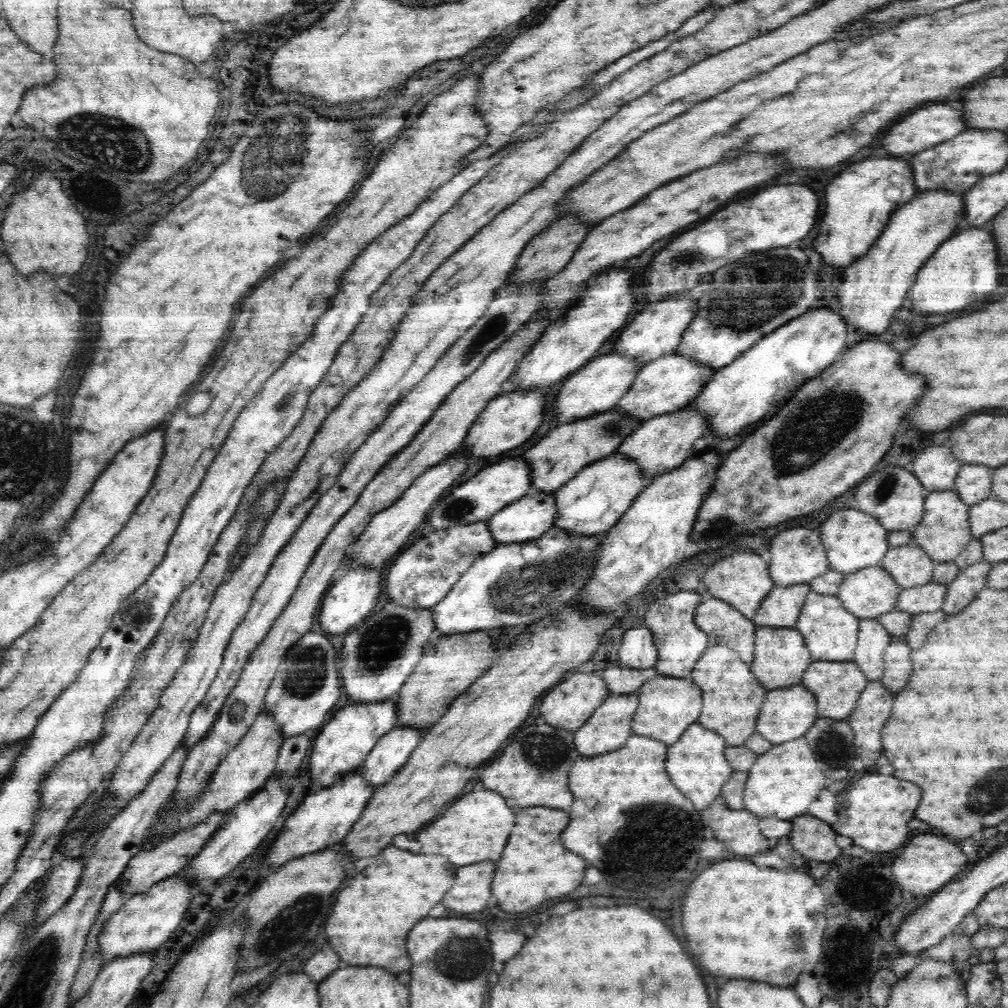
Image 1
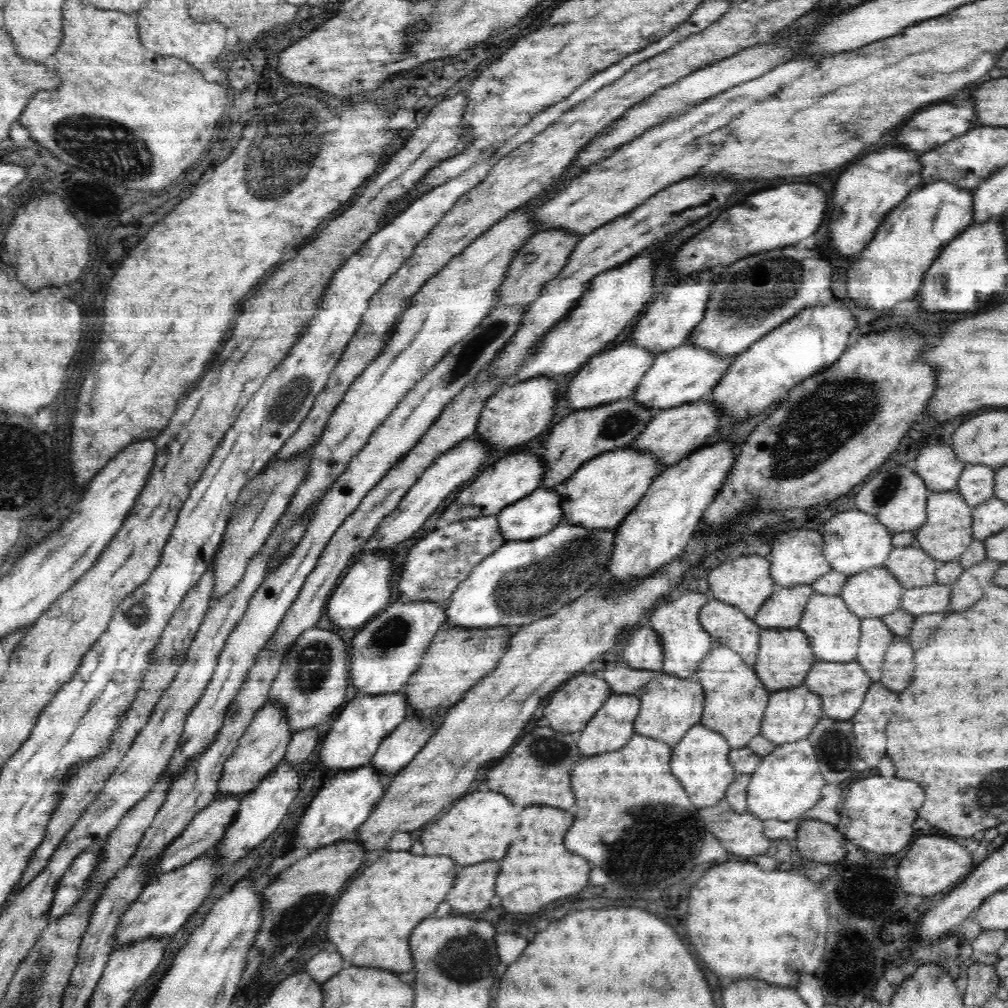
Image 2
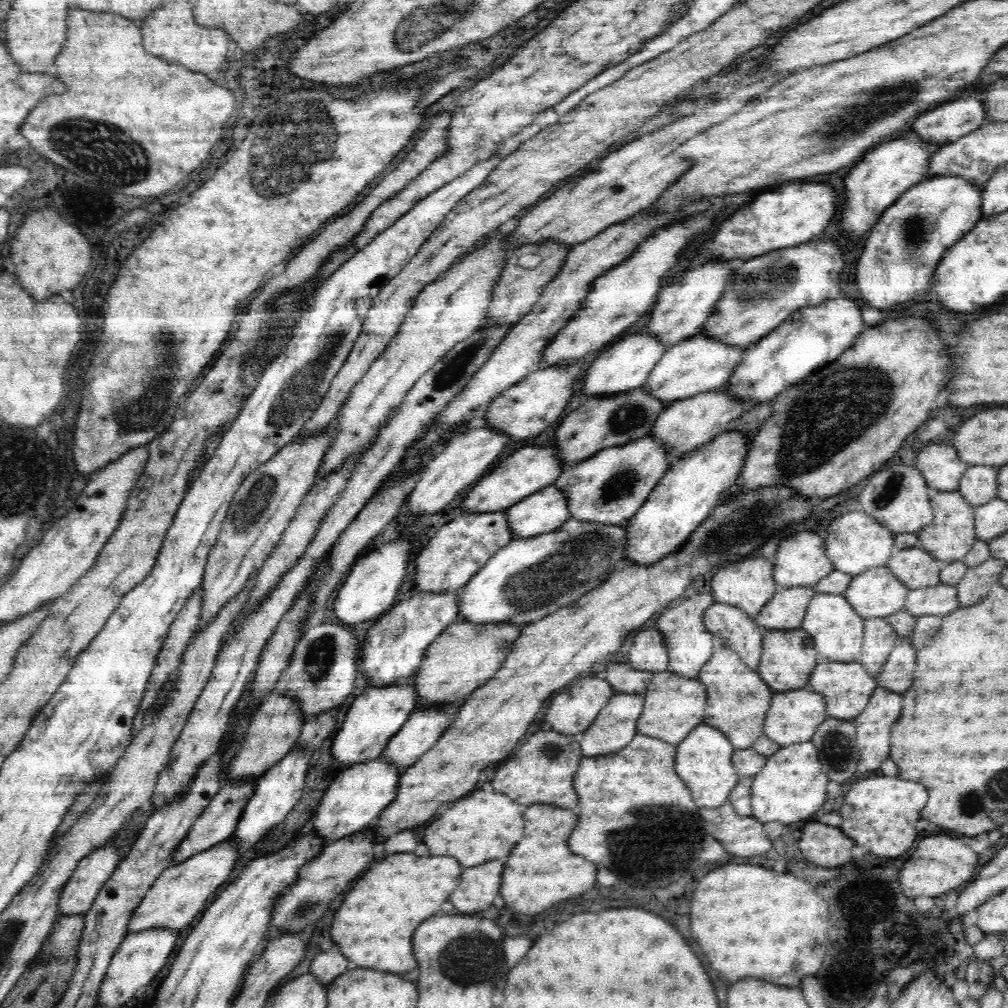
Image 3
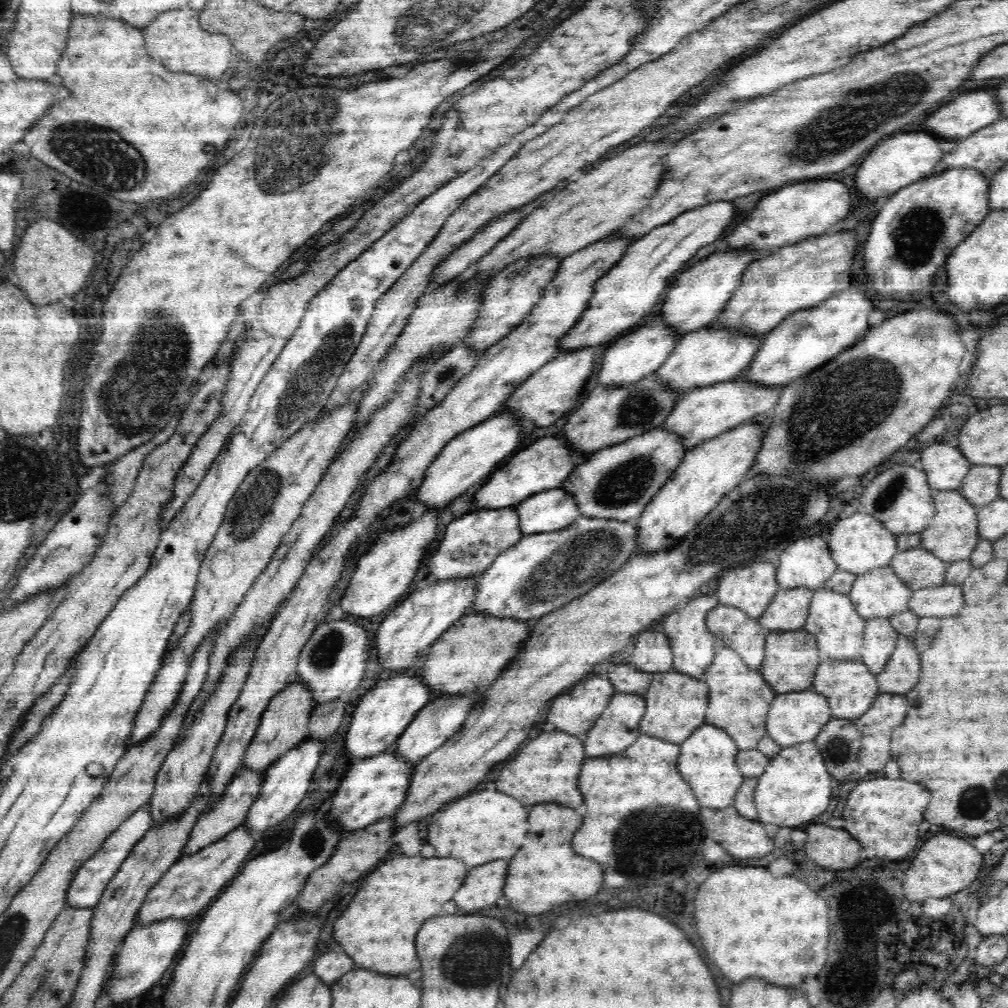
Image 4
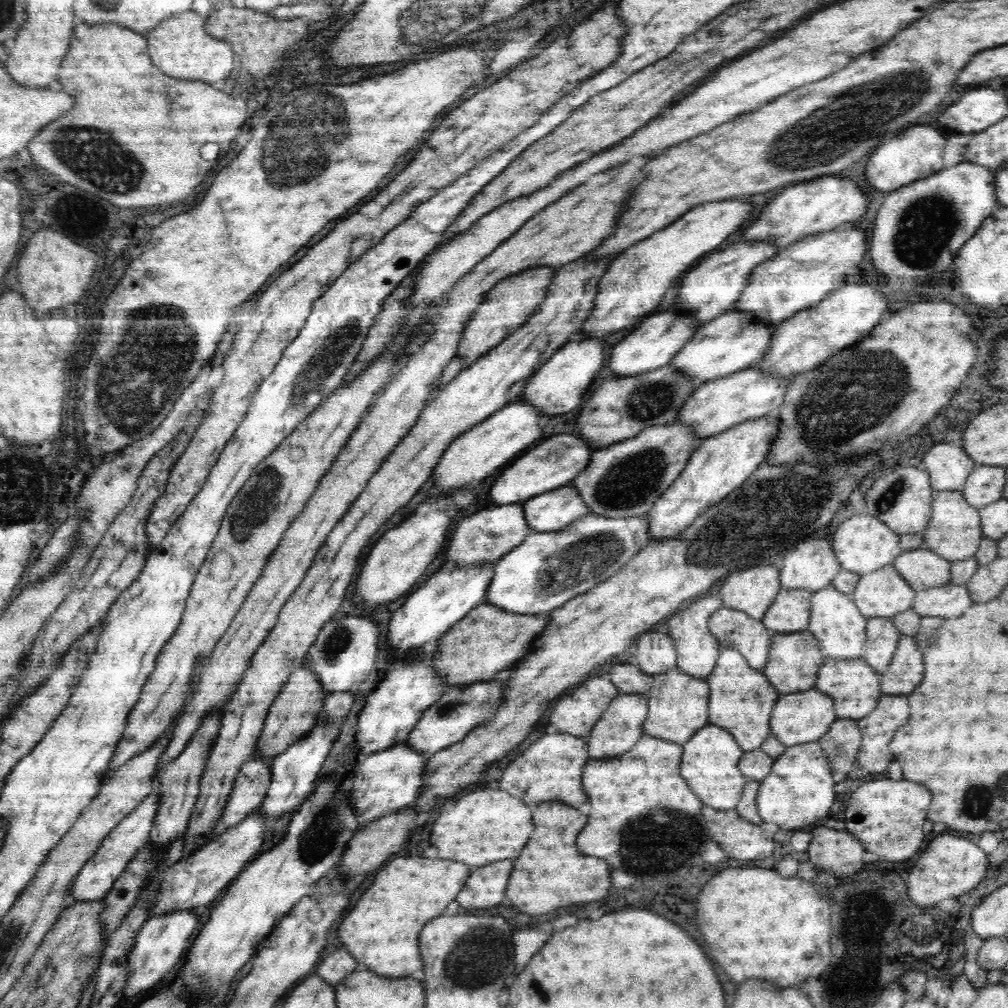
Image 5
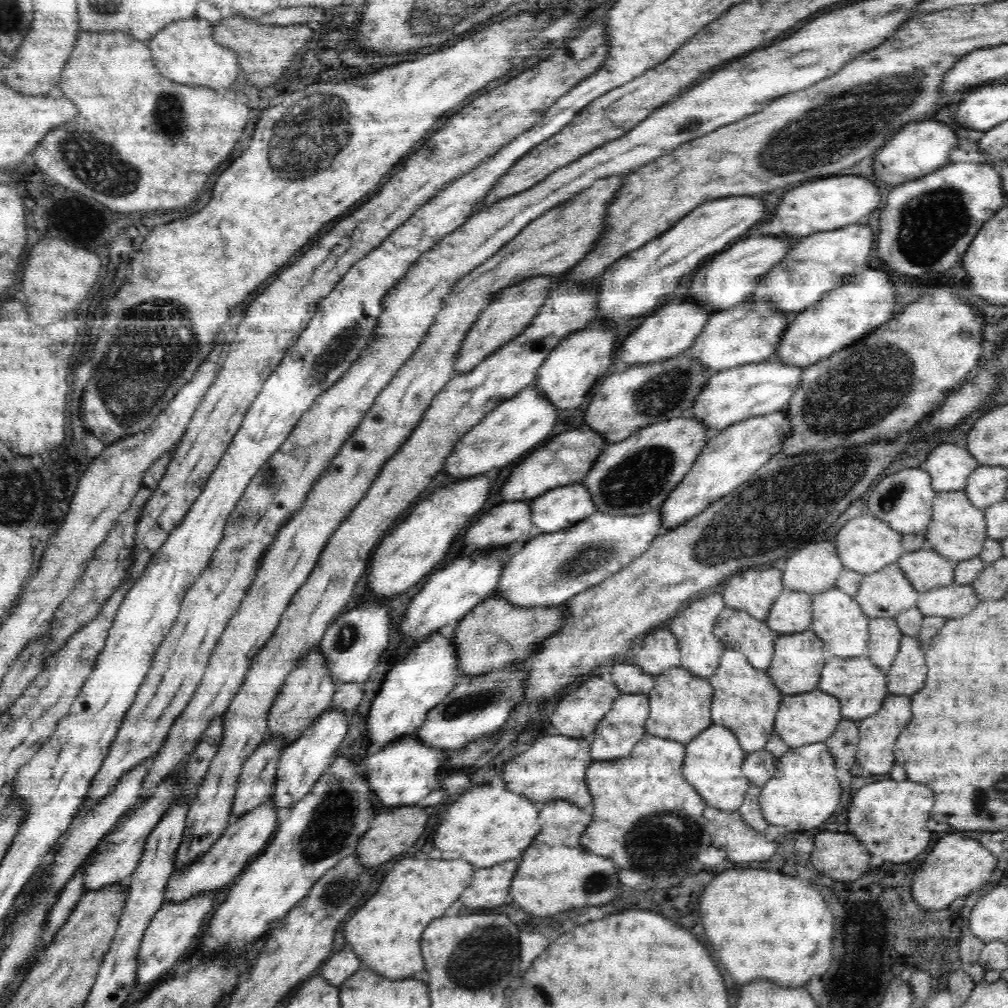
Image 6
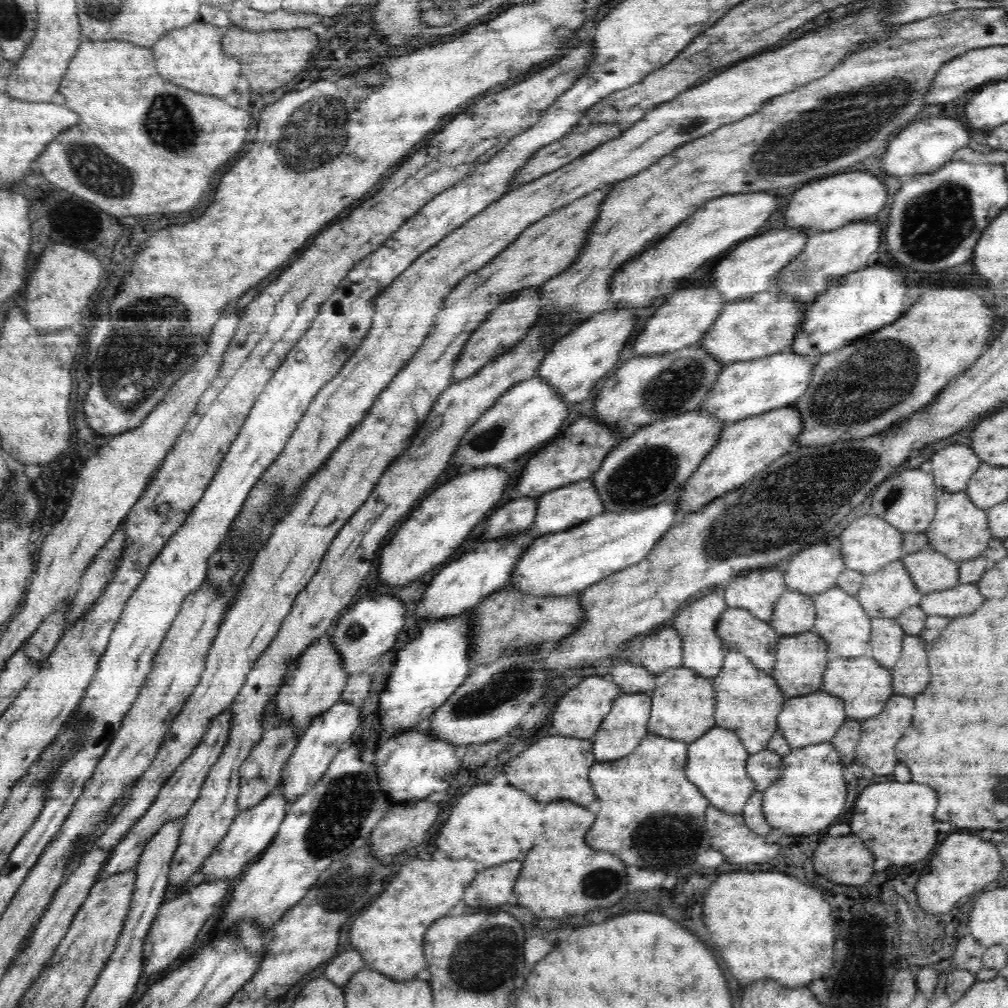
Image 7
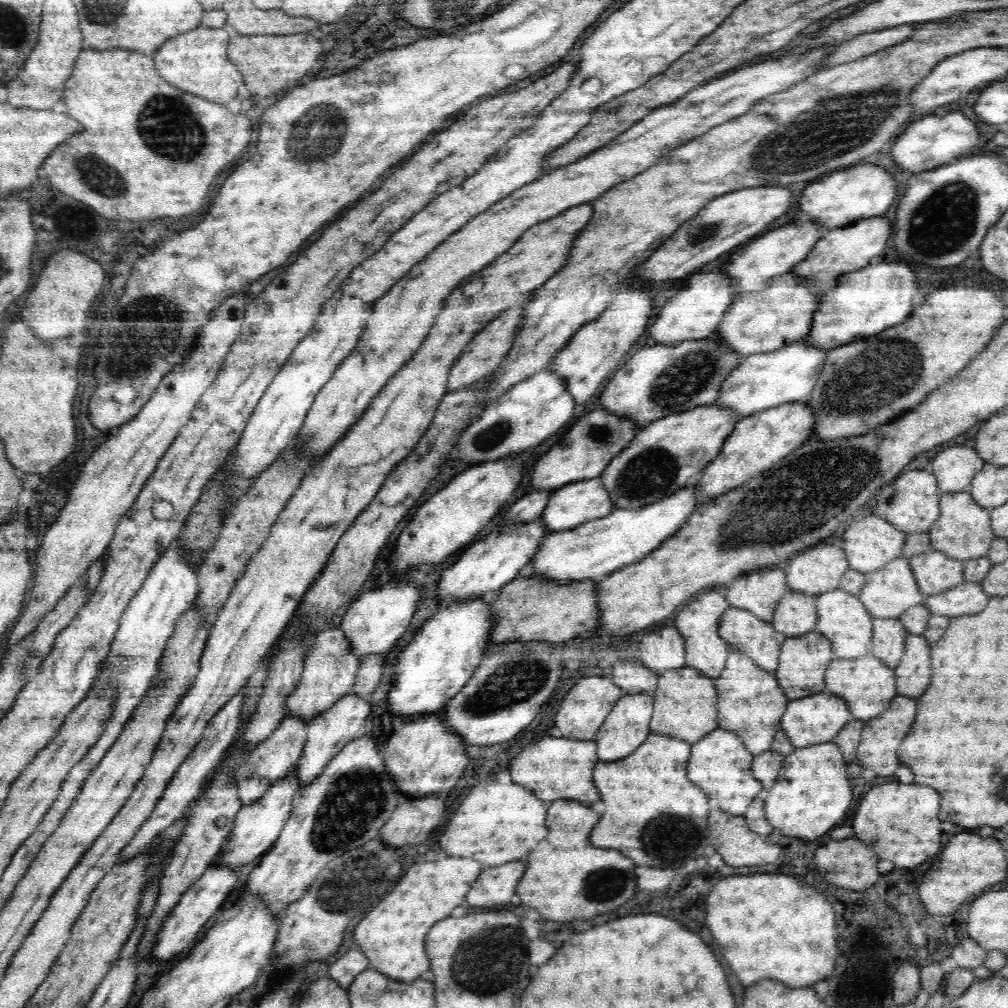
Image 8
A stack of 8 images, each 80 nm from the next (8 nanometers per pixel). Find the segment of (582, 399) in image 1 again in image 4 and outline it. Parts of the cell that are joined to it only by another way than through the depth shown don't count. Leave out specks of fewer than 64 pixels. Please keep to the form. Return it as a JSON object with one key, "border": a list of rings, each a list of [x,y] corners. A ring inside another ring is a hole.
{"border":[[[660,316],[650,319],[649,324],[634,328],[609,345],[603,354],[601,368],[598,372],[598,386],[628,386],[634,382],[640,382],[652,374],[664,364],[664,360],[672,354],[674,346],[682,336],[674,333],[670,325],[665,324]]]}

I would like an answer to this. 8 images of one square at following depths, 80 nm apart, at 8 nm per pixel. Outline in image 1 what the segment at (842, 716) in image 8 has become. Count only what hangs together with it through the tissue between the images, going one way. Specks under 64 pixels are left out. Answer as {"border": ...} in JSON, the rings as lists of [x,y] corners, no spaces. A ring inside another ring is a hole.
{"border":[[[804,685],[772,689],[767,691],[766,696],[764,696],[764,704],[760,708],[760,714],[756,720],[756,732],[774,745],[779,745],[805,737],[819,717],[816,697]]]}

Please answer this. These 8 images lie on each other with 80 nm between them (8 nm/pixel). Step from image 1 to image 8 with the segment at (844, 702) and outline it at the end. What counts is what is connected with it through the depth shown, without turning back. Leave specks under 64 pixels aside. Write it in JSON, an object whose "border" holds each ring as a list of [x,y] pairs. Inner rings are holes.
{"border":[[[870,653],[851,659],[842,657],[832,660],[825,672],[825,683],[825,690],[843,698],[853,718],[861,721],[880,716],[896,696],[894,669]]]}

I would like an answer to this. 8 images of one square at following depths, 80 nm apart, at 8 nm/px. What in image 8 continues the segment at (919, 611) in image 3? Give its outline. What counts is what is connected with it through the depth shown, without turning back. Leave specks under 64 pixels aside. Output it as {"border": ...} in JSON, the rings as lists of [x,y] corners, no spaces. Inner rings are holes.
{"border":[[[966,582],[924,600],[924,606],[932,615],[960,617],[978,614],[984,610],[990,595],[984,593],[981,583]]]}

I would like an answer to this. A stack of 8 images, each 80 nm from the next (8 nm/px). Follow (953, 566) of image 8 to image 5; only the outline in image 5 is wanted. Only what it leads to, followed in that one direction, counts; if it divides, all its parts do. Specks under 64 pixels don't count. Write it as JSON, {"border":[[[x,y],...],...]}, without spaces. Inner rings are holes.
{"border":[[[920,547],[903,551],[891,564],[915,591],[920,592],[950,583],[951,563],[930,548]]]}

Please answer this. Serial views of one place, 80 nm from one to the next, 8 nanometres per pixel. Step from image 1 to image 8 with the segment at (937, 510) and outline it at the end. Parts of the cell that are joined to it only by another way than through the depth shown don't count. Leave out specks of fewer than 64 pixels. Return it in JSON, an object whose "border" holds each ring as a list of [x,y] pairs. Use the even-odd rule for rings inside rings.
{"border":[[[968,490],[946,493],[939,498],[939,505],[940,516],[928,531],[932,549],[961,561],[986,557],[991,542],[995,539],[989,509],[978,506]]]}

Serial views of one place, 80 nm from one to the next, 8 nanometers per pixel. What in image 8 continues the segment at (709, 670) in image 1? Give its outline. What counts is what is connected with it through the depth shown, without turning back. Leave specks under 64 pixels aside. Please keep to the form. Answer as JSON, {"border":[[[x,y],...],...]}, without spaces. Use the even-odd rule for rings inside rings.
{"border":[[[731,651],[726,660],[726,666],[718,678],[713,679],[717,692],[717,723],[719,728],[732,731],[742,739],[745,747],[752,755],[760,755],[771,749],[774,737],[781,729],[781,718],[784,716],[786,706],[790,701],[786,698],[775,673],[761,669],[752,658],[740,651]]]}

